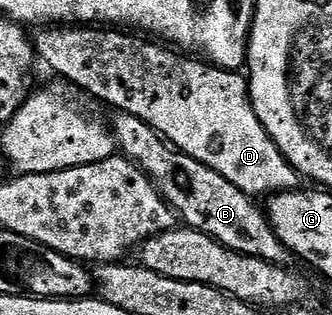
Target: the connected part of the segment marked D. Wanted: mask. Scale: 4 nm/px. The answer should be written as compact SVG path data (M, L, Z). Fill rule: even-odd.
M51 25L40 31L43 32L39 36L36 34L33 42L42 66L44 63L49 70L56 71L73 86L80 87L93 98L115 107L116 112L124 111L133 117L141 117L141 121L145 121L157 134L162 135L174 150L181 151L184 155L201 161L201 165L221 173L225 181L233 181L233 185L237 185L237 189L241 189L246 195L270 197L281 191L294 191L300 186L299 172L293 169L281 149L277 149L273 137L269 137L253 109L246 74L226 71L224 67L200 61L190 54L180 53L155 41L146 43L143 40L146 38L136 37L119 29L96 29L91 25Z

